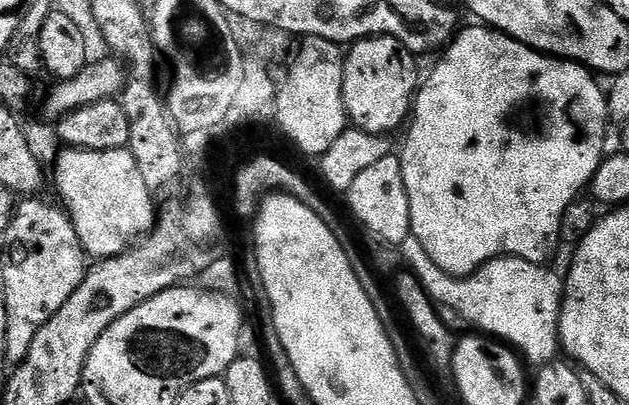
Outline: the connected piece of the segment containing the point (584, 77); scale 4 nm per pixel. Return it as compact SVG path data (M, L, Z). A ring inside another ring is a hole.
M473 25L458 30L455 38L444 48L437 68L429 75L429 80L420 84L411 108L411 122L408 124L409 136L405 139L405 148L400 148L399 158L402 167L402 179L405 182L407 197L410 199L410 225L412 238L421 242L423 249L448 275L470 275L481 268L482 263L490 259L500 259L502 255L517 255L532 263L542 265L550 262L561 243L561 222L567 205L582 194L581 191L593 182L593 174L599 169L606 154L605 123L610 122L609 100L603 87L596 83L594 72L582 67L576 61L546 55L512 39L500 31L494 31L484 25Z

